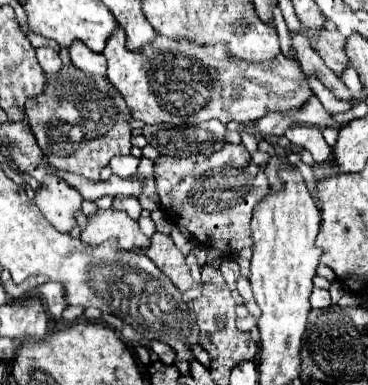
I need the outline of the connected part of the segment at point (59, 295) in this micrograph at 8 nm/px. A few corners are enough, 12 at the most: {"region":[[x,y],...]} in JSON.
{"region":[[61,282],[39,286],[39,294],[53,314],[61,318],[65,288]]}

